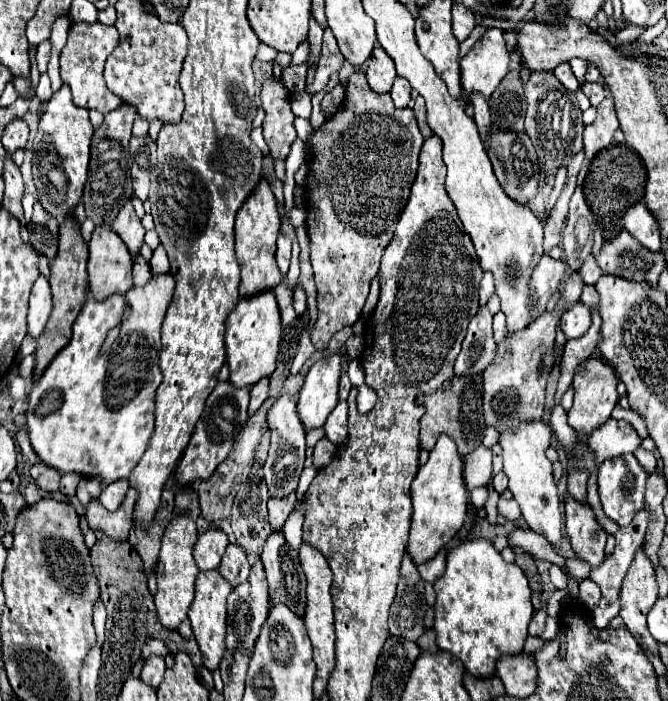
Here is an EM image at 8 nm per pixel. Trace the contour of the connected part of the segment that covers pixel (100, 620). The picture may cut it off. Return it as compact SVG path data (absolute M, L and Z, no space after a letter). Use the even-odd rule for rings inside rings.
M101 601L95 603L93 607L93 625L95 625L95 633L99 643L103 643L103 629L105 629L105 607Z

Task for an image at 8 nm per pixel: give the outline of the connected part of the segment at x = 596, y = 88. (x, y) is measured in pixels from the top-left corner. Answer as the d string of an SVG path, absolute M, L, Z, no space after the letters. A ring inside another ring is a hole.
M587 81L587 83L581 87L581 91L587 95L587 99L591 101L593 107L597 107L597 105L603 101L603 97L605 97L605 87L599 85L599 83L589 83L589 81Z

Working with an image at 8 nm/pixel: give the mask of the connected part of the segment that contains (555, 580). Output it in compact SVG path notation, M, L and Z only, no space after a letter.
M551 565L551 583L557 587L557 589L565 589L567 591L567 575L563 575L563 571L557 567L557 565Z

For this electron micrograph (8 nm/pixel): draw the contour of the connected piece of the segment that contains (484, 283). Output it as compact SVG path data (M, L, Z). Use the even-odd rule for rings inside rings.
M485 273L483 279L481 279L481 287L479 287L479 303L485 305L487 299L489 299L493 293L495 293L495 291L493 291L493 277L491 277L491 273Z

